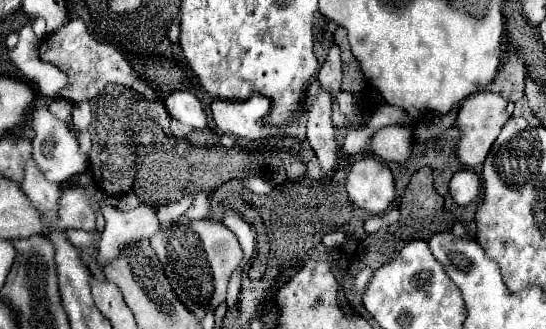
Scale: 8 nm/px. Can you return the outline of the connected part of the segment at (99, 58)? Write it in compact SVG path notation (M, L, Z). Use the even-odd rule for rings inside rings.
M69 20L59 32L47 34L41 38L39 44L39 56L43 62L49 62L57 66L61 72L69 76L69 84L61 90L61 98L67 98L71 102L83 102L83 100L93 100L107 84L121 84L127 88L133 88L147 100L159 100L157 94L143 82L135 70L129 66L129 62L111 46L97 42L85 28L83 20Z

